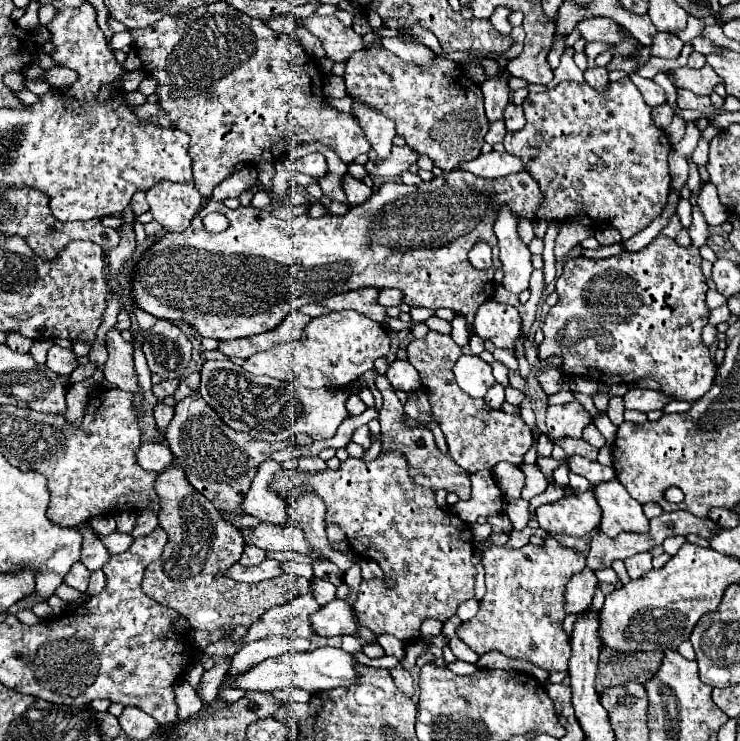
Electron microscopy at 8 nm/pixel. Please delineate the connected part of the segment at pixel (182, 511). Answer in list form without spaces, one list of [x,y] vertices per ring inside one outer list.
[[[172,465],[158,475],[154,485],[160,497],[160,527],[168,533],[162,557],[148,565],[142,581],[146,595],[162,605],[180,609],[194,629],[214,631],[216,627],[232,629],[230,637],[240,639],[252,623],[270,607],[288,603],[308,591],[308,579],[280,575],[260,583],[240,583],[226,577],[226,571],[238,561],[245,546],[242,533],[214,509],[214,505],[186,481],[184,471]]]

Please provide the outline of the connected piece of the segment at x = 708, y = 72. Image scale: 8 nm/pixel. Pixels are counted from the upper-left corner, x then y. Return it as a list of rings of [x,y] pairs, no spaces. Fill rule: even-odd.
[[[704,65],[702,69],[692,67],[678,67],[668,71],[668,79],[678,89],[690,89],[694,95],[710,95],[716,83],[722,83],[722,79],[714,73],[710,65]]]

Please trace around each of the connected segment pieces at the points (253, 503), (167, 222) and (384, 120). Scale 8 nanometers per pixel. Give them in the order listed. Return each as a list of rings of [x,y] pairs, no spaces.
[[[268,459],[258,467],[258,473],[252,481],[252,487],[244,499],[242,509],[248,515],[254,515],[268,523],[286,523],[288,521],[288,503],[284,503],[278,495],[272,493],[270,481],[274,477],[274,469],[282,469],[280,463]]]
[[[160,181],[146,191],[146,201],[154,221],[158,221],[166,231],[184,231],[192,217],[200,211],[202,195],[194,183],[172,183]]]
[[[354,101],[352,107],[354,107],[354,115],[356,115],[356,119],[358,119],[358,123],[360,123],[360,127],[362,127],[364,135],[368,139],[368,143],[376,151],[376,155],[380,159],[388,157],[388,153],[392,153],[392,139],[396,135],[394,123],[386,115],[370,109],[364,103]]]

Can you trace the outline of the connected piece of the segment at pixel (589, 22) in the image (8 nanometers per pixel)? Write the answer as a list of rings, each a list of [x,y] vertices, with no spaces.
[[[588,17],[582,19],[576,29],[580,31],[580,37],[584,41],[600,41],[606,45],[616,45],[624,39],[624,35],[618,29],[618,23],[606,17]]]

